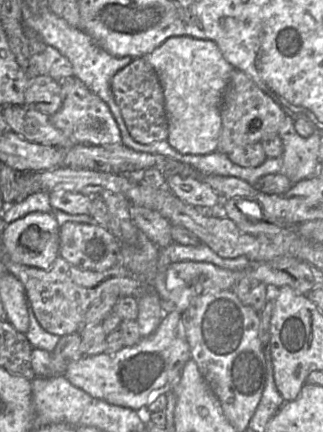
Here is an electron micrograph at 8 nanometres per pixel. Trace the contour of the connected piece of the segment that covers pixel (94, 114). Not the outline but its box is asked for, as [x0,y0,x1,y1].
[50,76,122,146]

